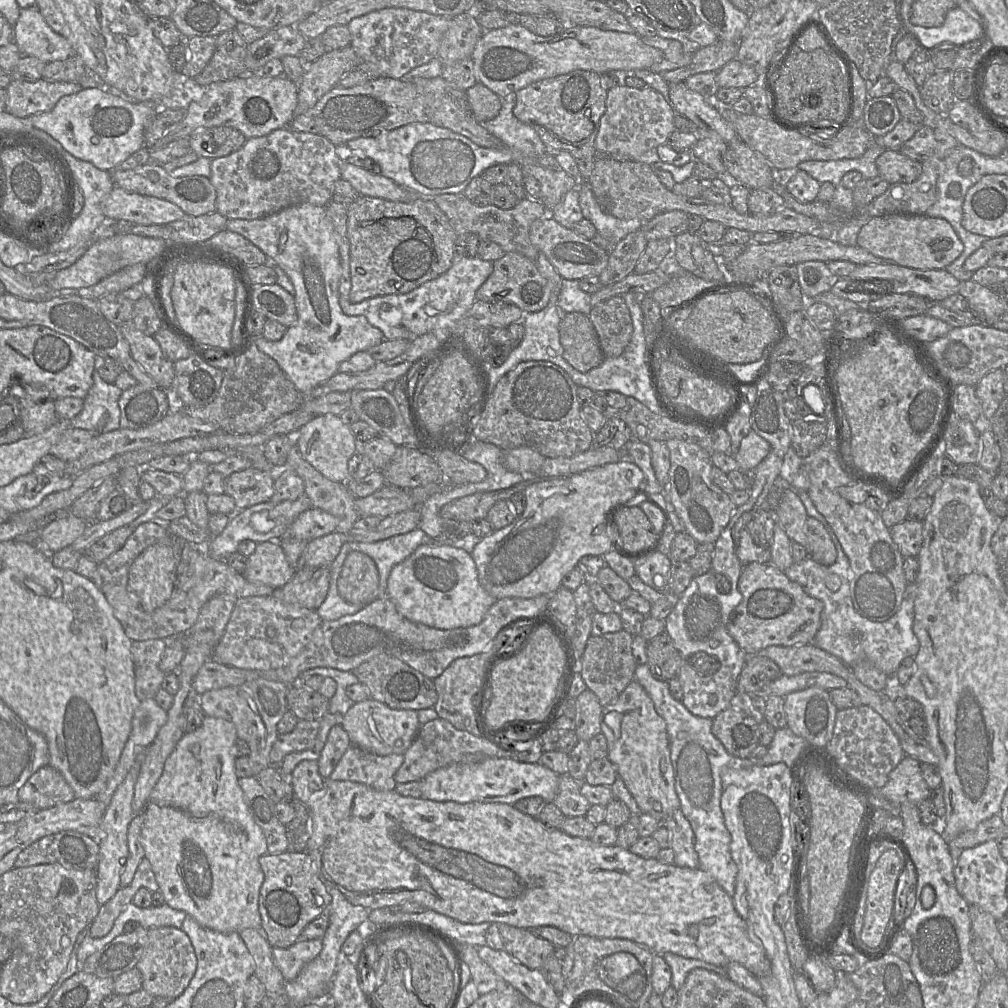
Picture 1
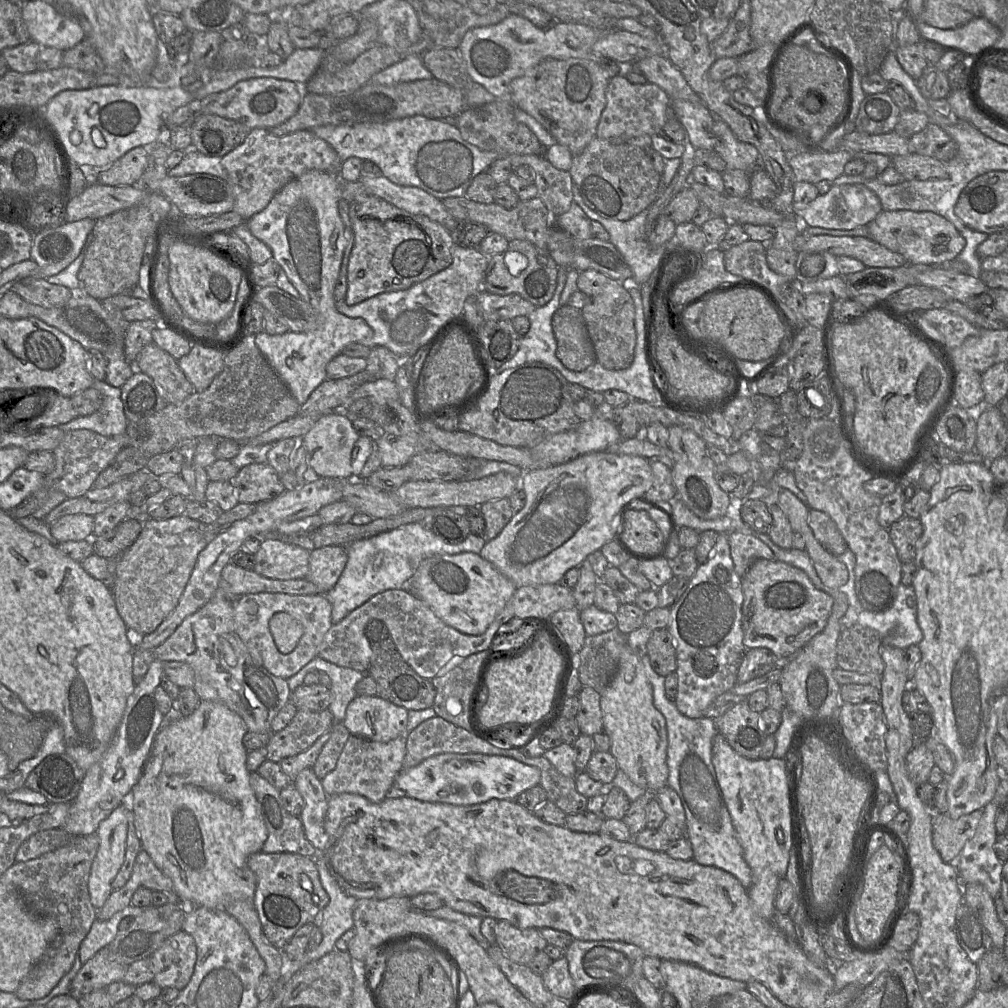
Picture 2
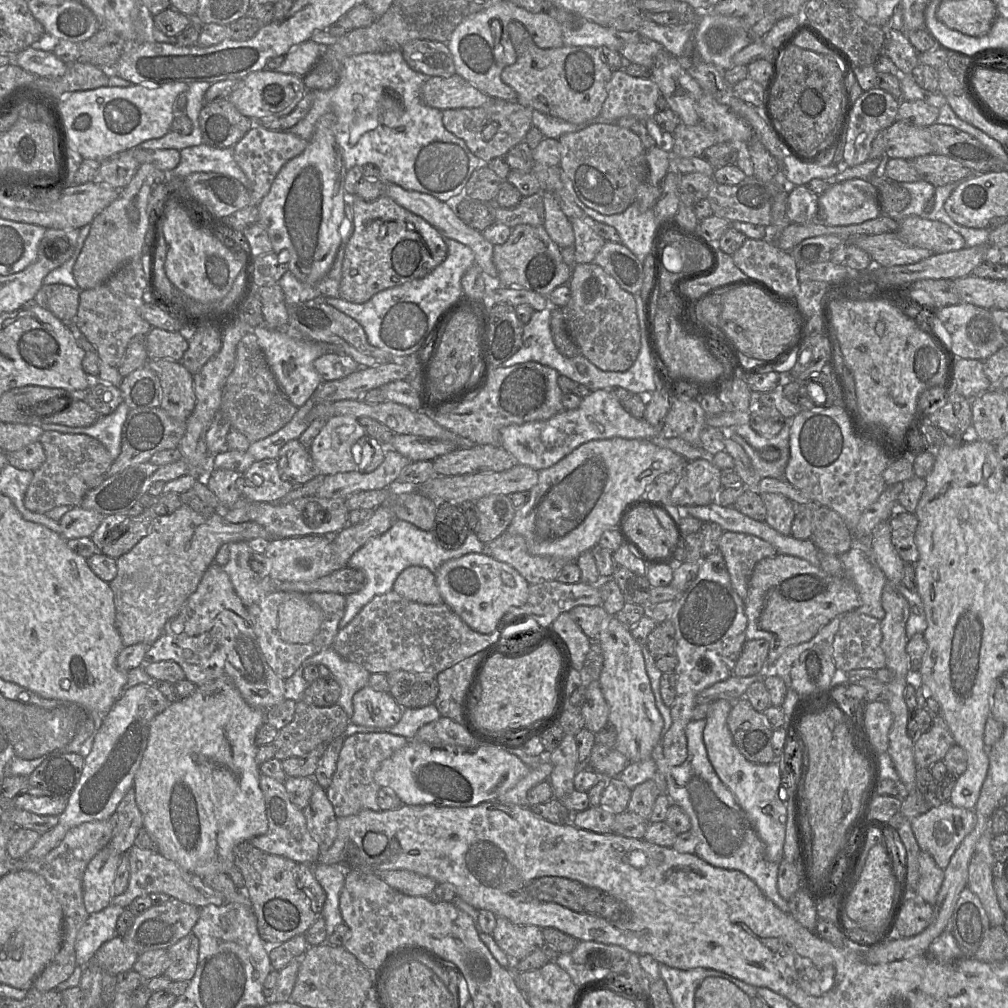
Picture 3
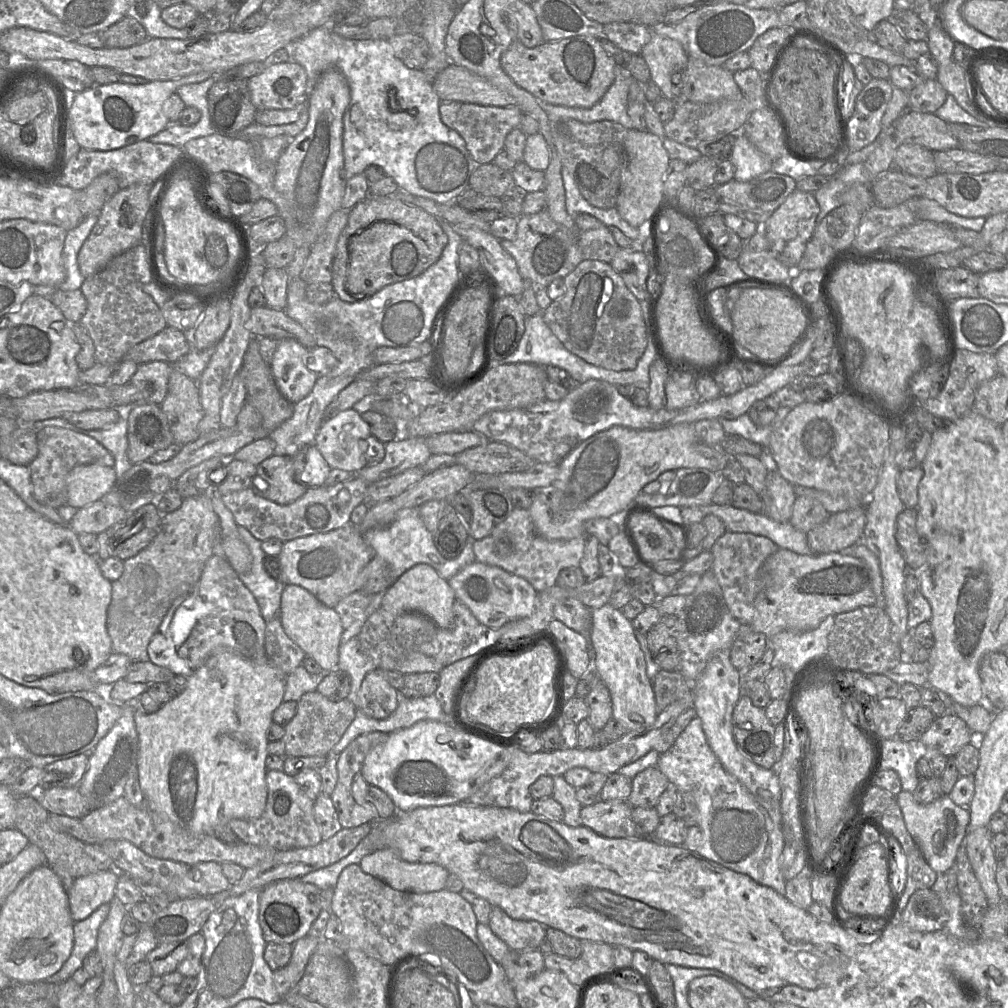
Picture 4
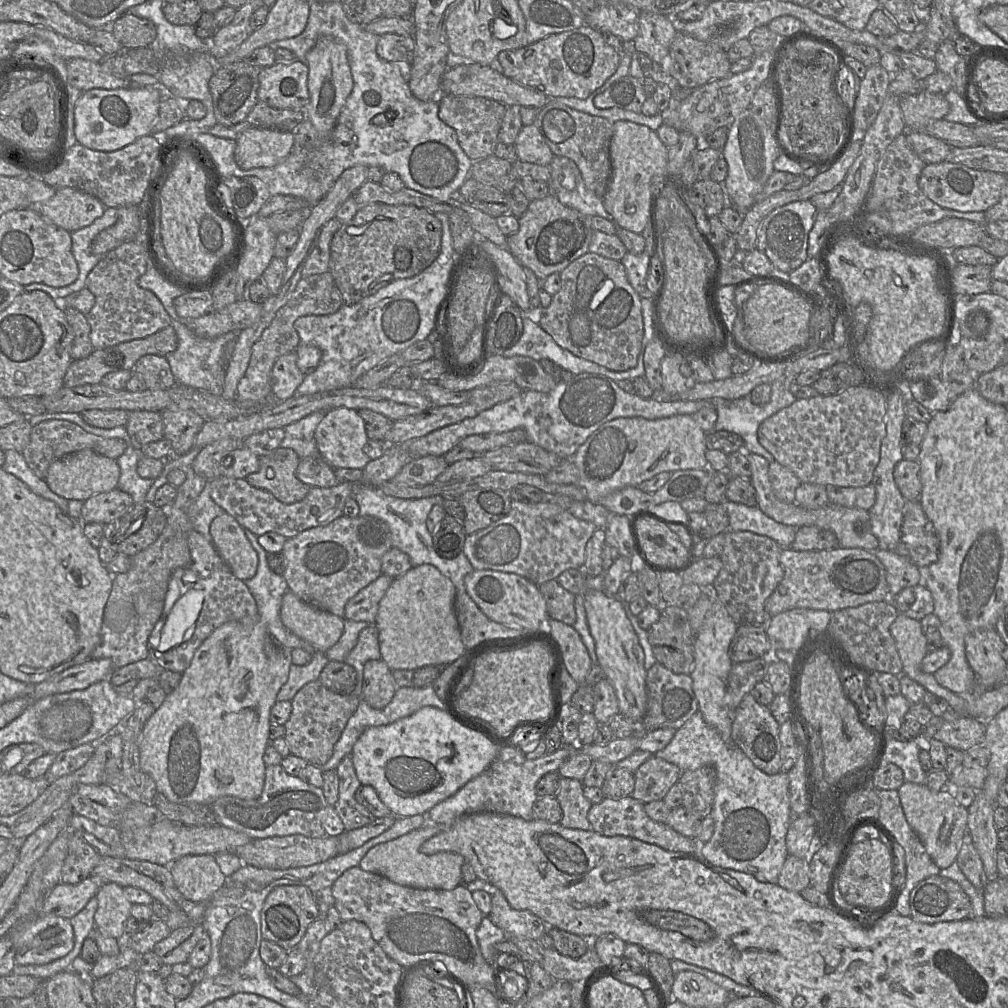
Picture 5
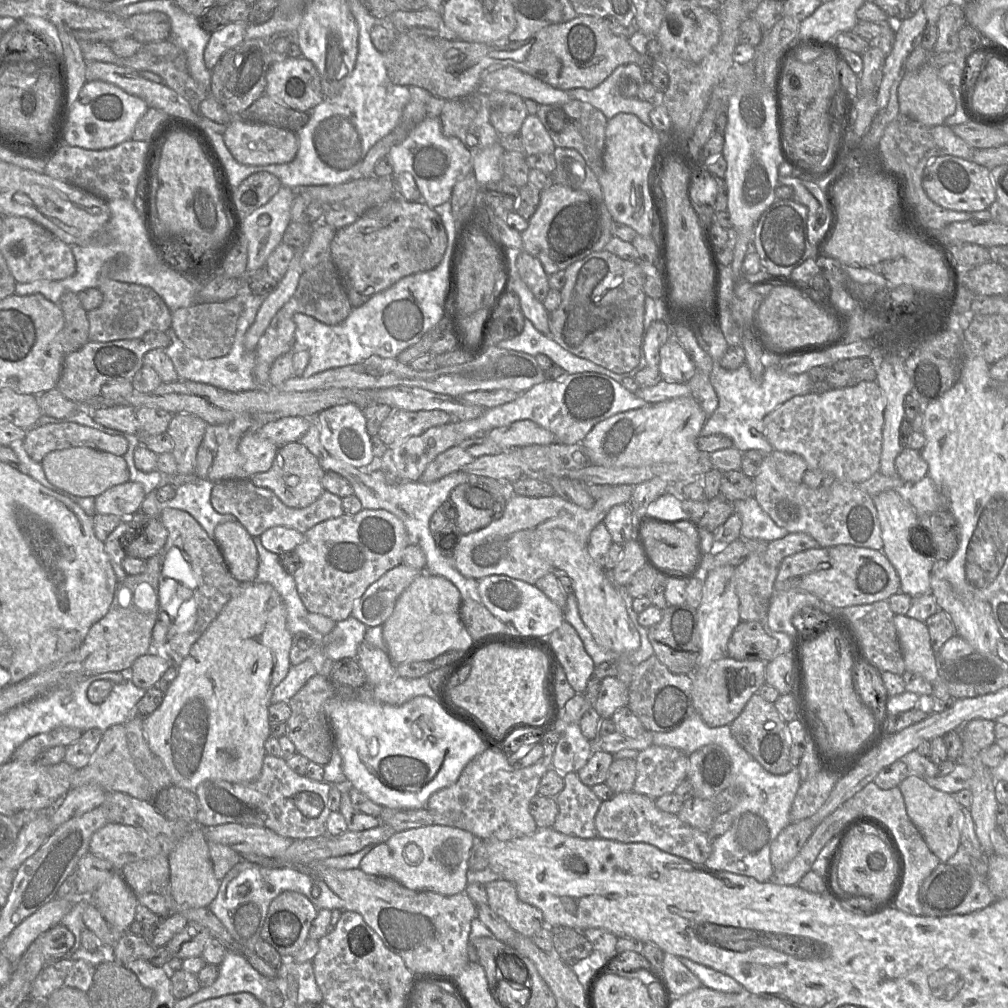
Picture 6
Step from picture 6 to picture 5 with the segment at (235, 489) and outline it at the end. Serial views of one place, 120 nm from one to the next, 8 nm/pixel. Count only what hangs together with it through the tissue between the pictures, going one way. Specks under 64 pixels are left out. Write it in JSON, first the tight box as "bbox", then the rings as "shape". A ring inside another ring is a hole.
{"bbox":[211,476,354,539],"shape":[[[220,476],[211,481],[211,497],[243,528],[255,535],[261,536],[267,532],[276,532],[289,539],[309,528],[325,526],[344,515],[344,505],[352,497],[352,485],[354,484],[350,482],[339,482],[332,487],[312,486],[302,500],[285,504],[268,491],[251,486],[246,479]]]}

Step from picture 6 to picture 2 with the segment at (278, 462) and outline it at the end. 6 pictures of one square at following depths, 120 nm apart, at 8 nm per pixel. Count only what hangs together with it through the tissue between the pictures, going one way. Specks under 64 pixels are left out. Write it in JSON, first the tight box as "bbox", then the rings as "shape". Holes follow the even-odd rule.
{"bbox":[231,463,285,504],"shape":[[[254,463],[241,468],[231,482],[239,503],[258,504],[285,491],[280,476],[268,463]]]}

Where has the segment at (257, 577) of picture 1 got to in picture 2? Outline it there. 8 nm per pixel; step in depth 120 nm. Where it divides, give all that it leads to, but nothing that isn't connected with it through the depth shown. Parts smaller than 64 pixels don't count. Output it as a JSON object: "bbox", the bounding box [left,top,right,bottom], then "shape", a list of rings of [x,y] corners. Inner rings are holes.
{"bbox":[253,537,310,580],"shape":[[[263,537],[254,554],[253,570],[261,576],[277,580],[305,578],[309,571],[310,551],[278,538]]]}

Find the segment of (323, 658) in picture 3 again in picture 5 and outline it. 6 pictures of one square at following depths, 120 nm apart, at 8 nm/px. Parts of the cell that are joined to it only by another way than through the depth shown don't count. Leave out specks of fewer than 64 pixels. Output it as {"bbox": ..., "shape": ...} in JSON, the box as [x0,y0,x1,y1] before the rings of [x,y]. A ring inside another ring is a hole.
{"bbox":[344,625,381,697],"shape":[[[368,625],[359,633],[356,645],[344,660],[357,673],[357,685],[353,692],[354,695],[361,697],[365,663],[369,660],[378,659],[381,659],[378,631],[375,625]]]}

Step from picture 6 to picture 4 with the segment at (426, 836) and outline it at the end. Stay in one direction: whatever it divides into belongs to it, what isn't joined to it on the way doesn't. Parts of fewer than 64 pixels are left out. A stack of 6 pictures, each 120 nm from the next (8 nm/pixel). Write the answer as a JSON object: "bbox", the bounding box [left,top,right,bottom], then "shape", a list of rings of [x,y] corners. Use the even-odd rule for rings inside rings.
{"bbox":[359,849,450,893],"shape":[[[392,849],[374,851],[366,855],[359,863],[363,872],[381,880],[398,891],[429,893],[445,889],[450,873],[434,863],[410,863],[401,859]]]}

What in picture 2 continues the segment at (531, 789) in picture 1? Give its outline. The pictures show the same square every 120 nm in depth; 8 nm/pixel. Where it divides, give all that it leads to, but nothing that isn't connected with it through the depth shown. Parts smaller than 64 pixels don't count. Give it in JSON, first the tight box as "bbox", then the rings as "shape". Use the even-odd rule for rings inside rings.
{"bbox":[393,753,540,805],"shape":[[[444,753],[427,758],[415,767],[402,770],[395,778],[393,786],[405,791],[407,796],[424,802],[473,805],[490,799],[515,800],[523,791],[539,785],[540,777],[538,768],[510,757],[479,753]]]}

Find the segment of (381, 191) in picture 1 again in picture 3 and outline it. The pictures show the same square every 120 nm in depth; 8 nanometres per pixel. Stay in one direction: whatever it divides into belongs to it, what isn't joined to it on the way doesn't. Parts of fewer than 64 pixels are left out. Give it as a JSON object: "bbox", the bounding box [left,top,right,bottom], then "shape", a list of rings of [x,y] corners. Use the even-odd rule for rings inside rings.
{"bbox":[385,183,497,277],"shape":[[[394,183],[385,184],[385,195],[393,199],[397,204],[409,210],[410,212],[424,218],[428,223],[435,227],[444,237],[456,240],[469,247],[475,256],[475,263],[483,272],[497,277],[497,270],[493,264],[493,248],[494,245],[488,242],[482,232],[477,231],[466,225],[454,212],[453,208],[446,202],[429,194],[406,190]]]}

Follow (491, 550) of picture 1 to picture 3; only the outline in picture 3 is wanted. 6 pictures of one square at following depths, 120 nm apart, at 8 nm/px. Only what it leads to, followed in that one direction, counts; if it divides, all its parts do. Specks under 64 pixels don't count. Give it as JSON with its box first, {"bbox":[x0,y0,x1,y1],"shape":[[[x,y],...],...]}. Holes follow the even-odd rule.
{"bbox":[506,437,686,562],"shape":[[[614,437],[586,442],[555,465],[539,471],[538,483],[530,490],[529,501],[516,509],[506,532],[521,535],[532,555],[553,556],[576,562],[583,552],[592,550],[599,543],[606,530],[615,529],[627,503],[645,496],[659,475],[680,471],[686,462],[683,456],[655,445],[650,439]]]}

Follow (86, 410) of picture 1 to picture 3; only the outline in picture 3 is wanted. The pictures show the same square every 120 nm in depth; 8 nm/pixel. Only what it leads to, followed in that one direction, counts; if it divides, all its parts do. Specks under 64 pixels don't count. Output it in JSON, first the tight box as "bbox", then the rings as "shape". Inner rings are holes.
{"bbox":[40,401,130,461],"shape":[[[123,401],[111,414],[101,416],[88,427],[71,427],[63,424],[40,424],[44,431],[54,430],[62,433],[85,434],[99,440],[108,450],[114,461],[121,453],[122,429],[130,408]]]}

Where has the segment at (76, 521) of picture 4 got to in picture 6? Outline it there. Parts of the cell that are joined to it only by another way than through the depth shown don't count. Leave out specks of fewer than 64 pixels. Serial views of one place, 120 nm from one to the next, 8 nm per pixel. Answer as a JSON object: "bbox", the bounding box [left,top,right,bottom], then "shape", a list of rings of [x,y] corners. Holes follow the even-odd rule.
{"bbox":[94,481,146,518],"shape":[[[127,481],[115,485],[94,499],[96,514],[111,514],[129,518],[140,511],[146,496],[143,486],[138,482]]]}

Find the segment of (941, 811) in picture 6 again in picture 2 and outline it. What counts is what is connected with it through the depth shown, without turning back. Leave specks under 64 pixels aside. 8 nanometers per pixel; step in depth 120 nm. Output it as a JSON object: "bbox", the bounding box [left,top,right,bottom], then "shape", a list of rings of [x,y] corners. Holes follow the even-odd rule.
{"bbox":[932,809,983,863],"shape":[[[977,809],[953,819],[948,813],[933,812],[932,841],[945,863],[955,863],[964,844],[974,836],[982,814],[983,809]]]}

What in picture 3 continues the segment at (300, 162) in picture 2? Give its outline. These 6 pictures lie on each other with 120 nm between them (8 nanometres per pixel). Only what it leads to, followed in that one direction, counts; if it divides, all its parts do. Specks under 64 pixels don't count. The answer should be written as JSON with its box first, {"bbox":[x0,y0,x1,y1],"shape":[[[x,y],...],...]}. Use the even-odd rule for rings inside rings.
{"bbox":[233,123,309,205],"shape":[[[259,123],[233,146],[234,159],[250,182],[250,205],[259,205],[268,194],[281,168],[291,159],[304,152],[309,141],[288,131],[272,131]]]}

